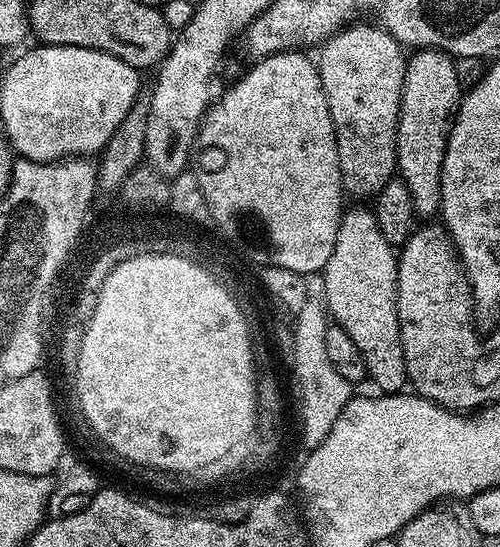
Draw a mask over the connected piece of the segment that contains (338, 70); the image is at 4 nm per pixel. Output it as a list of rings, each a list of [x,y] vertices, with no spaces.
[[[378,23],[347,25],[320,52],[316,64],[334,124],[342,188],[349,196],[373,198],[398,167],[398,116],[407,54]]]

